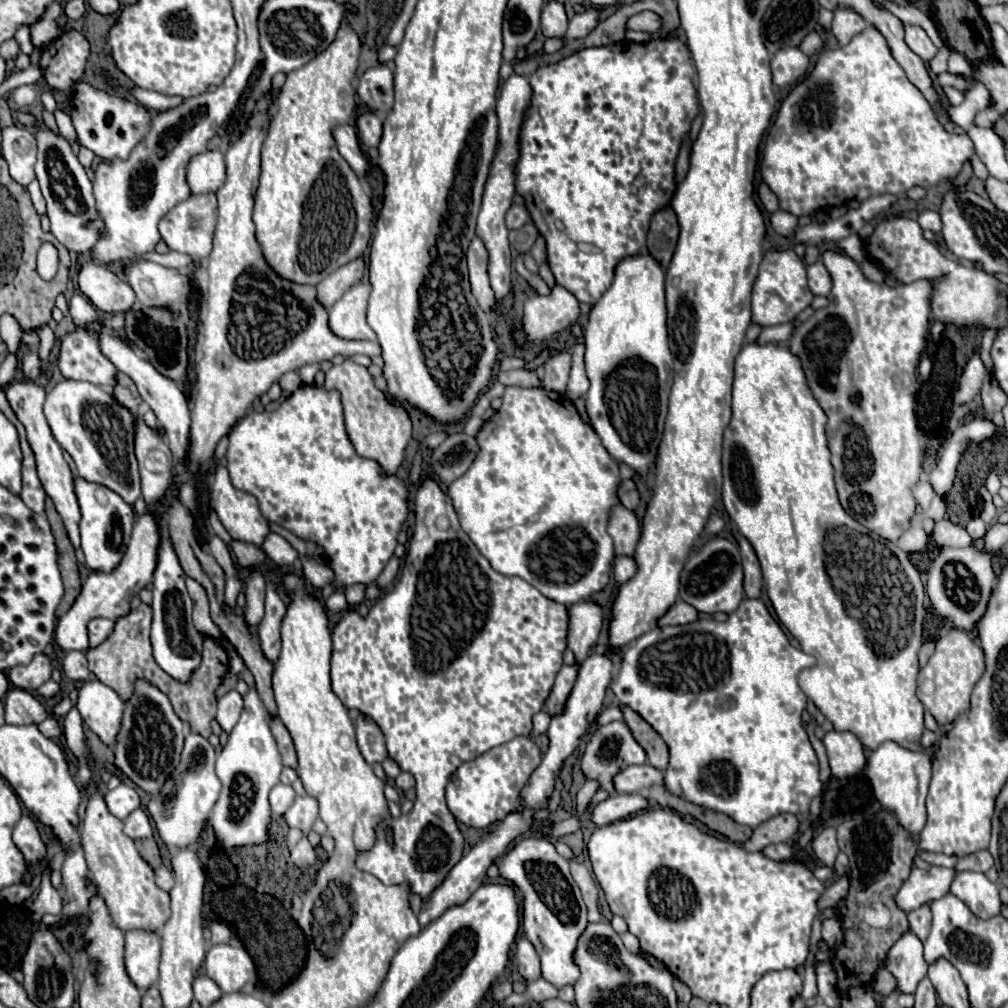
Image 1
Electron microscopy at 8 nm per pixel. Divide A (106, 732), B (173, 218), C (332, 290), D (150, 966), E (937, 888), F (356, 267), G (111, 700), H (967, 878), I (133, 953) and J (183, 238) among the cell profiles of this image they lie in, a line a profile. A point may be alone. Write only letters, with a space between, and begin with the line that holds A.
A G
B J
C F
D I
E
H

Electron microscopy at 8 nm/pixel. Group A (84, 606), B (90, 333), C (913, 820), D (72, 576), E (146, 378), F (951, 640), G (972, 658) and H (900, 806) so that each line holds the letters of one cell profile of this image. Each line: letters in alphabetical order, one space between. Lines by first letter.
A
B
C H
D
E
F G

